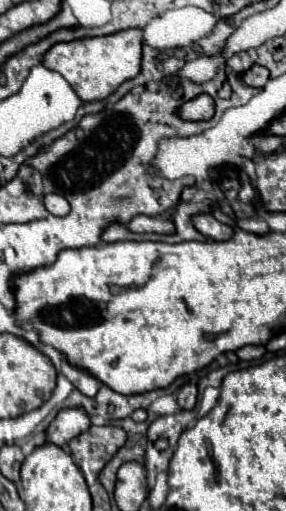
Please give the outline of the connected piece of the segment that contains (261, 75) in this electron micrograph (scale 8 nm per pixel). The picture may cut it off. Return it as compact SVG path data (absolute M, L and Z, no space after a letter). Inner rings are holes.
M253 65L247 73L243 73L243 81L245 81L249 87L261 89L261 87L265 87L265 83L269 81L269 71L267 71L265 67Z

